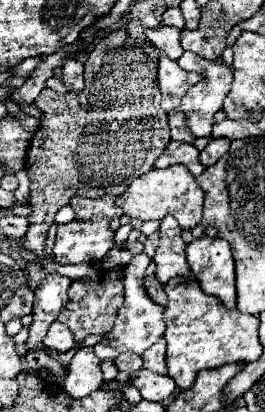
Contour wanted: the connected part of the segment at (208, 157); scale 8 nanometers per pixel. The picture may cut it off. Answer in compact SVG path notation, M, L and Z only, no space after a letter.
M210 138L208 146L200 152L200 162L204 166L212 166L224 152L228 152L230 140L228 138Z

